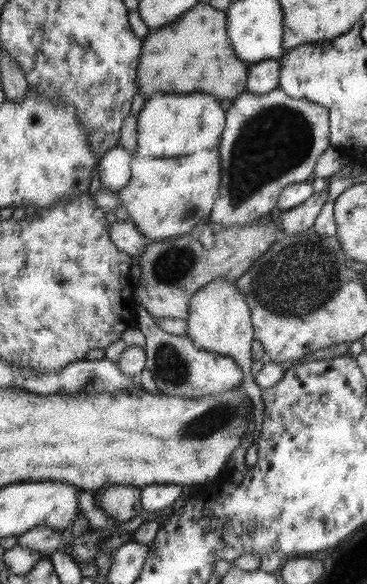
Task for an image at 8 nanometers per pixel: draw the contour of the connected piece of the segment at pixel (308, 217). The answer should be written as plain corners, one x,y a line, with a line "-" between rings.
328,190
324,192
314,192
313,196
306,202
283,211
279,218
279,227
285,236
306,232
314,225
314,220
318,216
322,206
327,201

